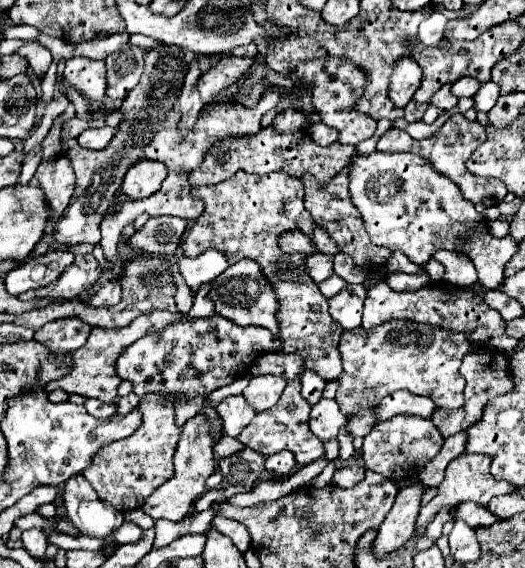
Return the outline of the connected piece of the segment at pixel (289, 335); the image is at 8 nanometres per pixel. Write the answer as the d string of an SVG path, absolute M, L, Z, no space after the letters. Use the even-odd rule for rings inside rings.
M240 170L232 178L216 186L198 186L192 190L192 194L204 200L206 210L184 238L184 256L196 258L208 248L216 248L226 256L228 264L236 264L244 258L258 262L262 274L268 278L280 302L280 310L276 312L276 316L280 322L280 338L284 340L282 352L300 354L308 370L316 372L326 382L336 380L342 374L338 342L344 328L330 318L328 300L324 298L324 294L320 294L316 282L306 272L302 272L306 270L304 260L308 254L288 254L282 252L278 244L278 238L284 232L300 230L312 240L317 252L327 255L340 252L336 242L332 242L332 238L328 238L328 234L312 222L310 212L304 208L302 182L284 172L258 176Z

